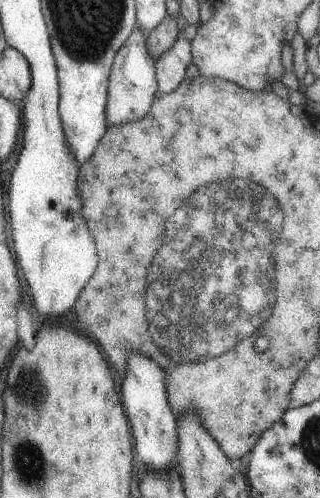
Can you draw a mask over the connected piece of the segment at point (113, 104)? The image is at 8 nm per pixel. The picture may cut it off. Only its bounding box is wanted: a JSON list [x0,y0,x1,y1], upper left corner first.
[105,26,159,125]

